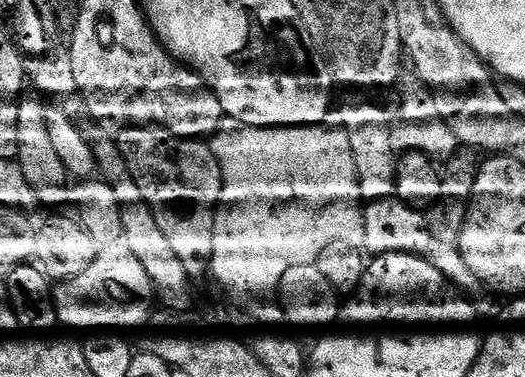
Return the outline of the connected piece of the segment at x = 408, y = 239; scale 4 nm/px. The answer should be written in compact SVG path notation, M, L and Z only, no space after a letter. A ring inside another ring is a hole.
M397 197L371 201L363 209L365 214L365 242L363 247L371 256L383 256L386 253L412 253L432 262L447 281L459 291L478 290L479 282L469 269L463 255L453 241L442 240L431 231L427 217L413 205L399 200Z

